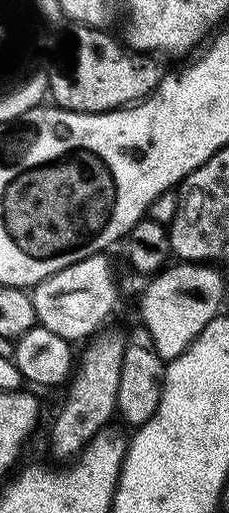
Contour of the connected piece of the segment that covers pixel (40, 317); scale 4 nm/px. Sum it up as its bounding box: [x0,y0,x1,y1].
[32,253,118,342]

